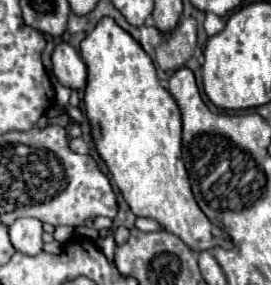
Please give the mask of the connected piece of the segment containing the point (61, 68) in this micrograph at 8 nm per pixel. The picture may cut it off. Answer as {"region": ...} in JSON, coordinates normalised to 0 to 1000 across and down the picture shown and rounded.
{"region":[[[236,144],[199,165],[192,249],[214,284],[258,312],[303,312],[317,298],[317,228],[280,172]]]}

